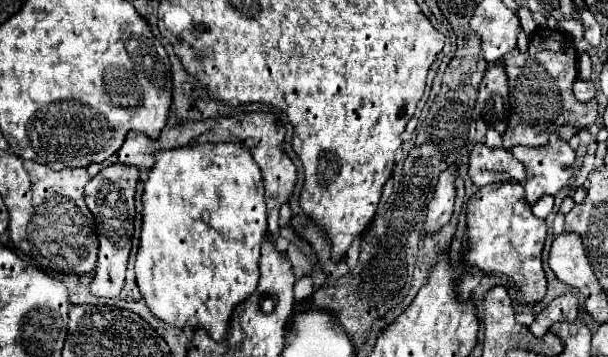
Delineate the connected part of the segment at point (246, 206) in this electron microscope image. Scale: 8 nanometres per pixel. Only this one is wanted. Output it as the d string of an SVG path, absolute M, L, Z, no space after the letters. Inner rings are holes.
M238 143L160 151L144 183L142 203L144 225L136 255L136 281L150 313L170 327L204 329L214 341L224 341L234 307L252 295L258 285L258 261L266 237L262 175L250 151Z

